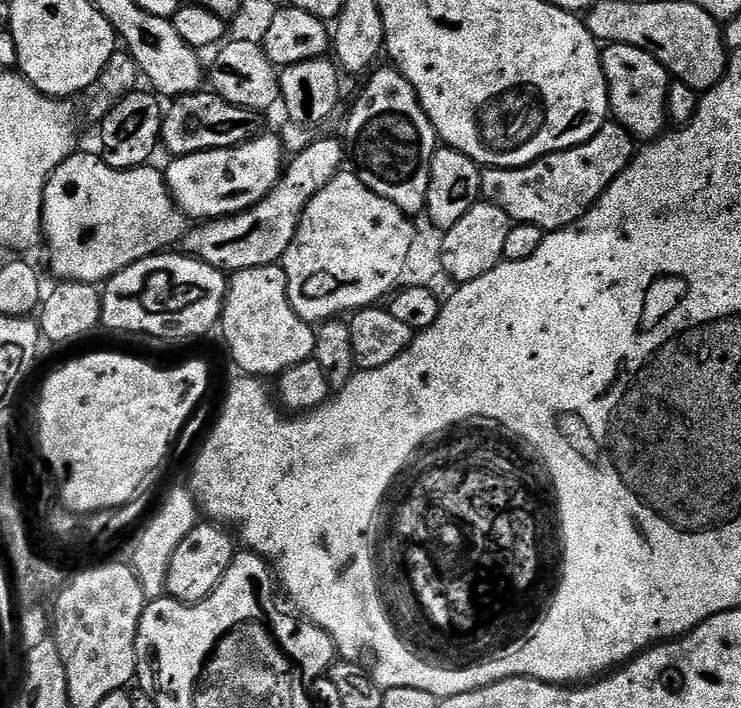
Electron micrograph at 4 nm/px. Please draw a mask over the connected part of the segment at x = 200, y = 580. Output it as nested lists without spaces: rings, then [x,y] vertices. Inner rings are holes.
[[[200,522],[186,534],[186,538],[182,538],[178,550],[174,550],[174,558],[170,558],[170,570],[166,570],[166,593],[171,599],[183,604],[197,604],[215,590],[238,551],[237,541],[234,536],[232,541],[231,534],[233,536],[219,523]]]

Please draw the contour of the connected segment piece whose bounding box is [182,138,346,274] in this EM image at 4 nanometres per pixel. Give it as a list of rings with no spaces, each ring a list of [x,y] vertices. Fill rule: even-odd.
[[[313,139],[306,150],[295,153],[280,174],[280,181],[254,206],[233,216],[205,220],[189,227],[182,248],[189,256],[219,268],[225,274],[250,270],[254,266],[270,266],[283,261],[286,250],[300,225],[306,206],[345,167],[346,149],[339,139]]]

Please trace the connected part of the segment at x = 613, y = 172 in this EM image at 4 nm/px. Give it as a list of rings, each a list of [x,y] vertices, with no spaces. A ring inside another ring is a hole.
[[[615,122],[603,124],[598,130],[598,134],[594,138],[590,138],[585,144],[579,144],[573,148],[567,148],[561,152],[552,152],[549,156],[544,156],[541,160],[535,160],[533,164],[528,164],[525,168],[484,168],[480,174],[480,190],[483,199],[489,204],[498,206],[502,210],[506,210],[508,217],[518,224],[533,224],[539,228],[543,228],[545,233],[557,232],[559,228],[565,228],[573,224],[578,218],[582,218],[588,212],[588,207],[595,202],[599,196],[608,189],[610,182],[614,182],[614,178],[618,178],[618,174],[622,174],[622,170],[628,164],[634,155],[634,138],[625,130],[622,125]]]

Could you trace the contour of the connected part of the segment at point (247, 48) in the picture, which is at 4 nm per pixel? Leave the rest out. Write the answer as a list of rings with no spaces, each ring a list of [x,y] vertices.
[[[251,38],[242,41],[229,39],[219,45],[218,51],[220,53],[212,60],[212,68],[210,64],[206,72],[211,91],[234,106],[249,108],[261,114],[267,113],[267,108],[278,104],[281,99],[278,68],[270,62],[270,58],[257,41],[255,44]]]

